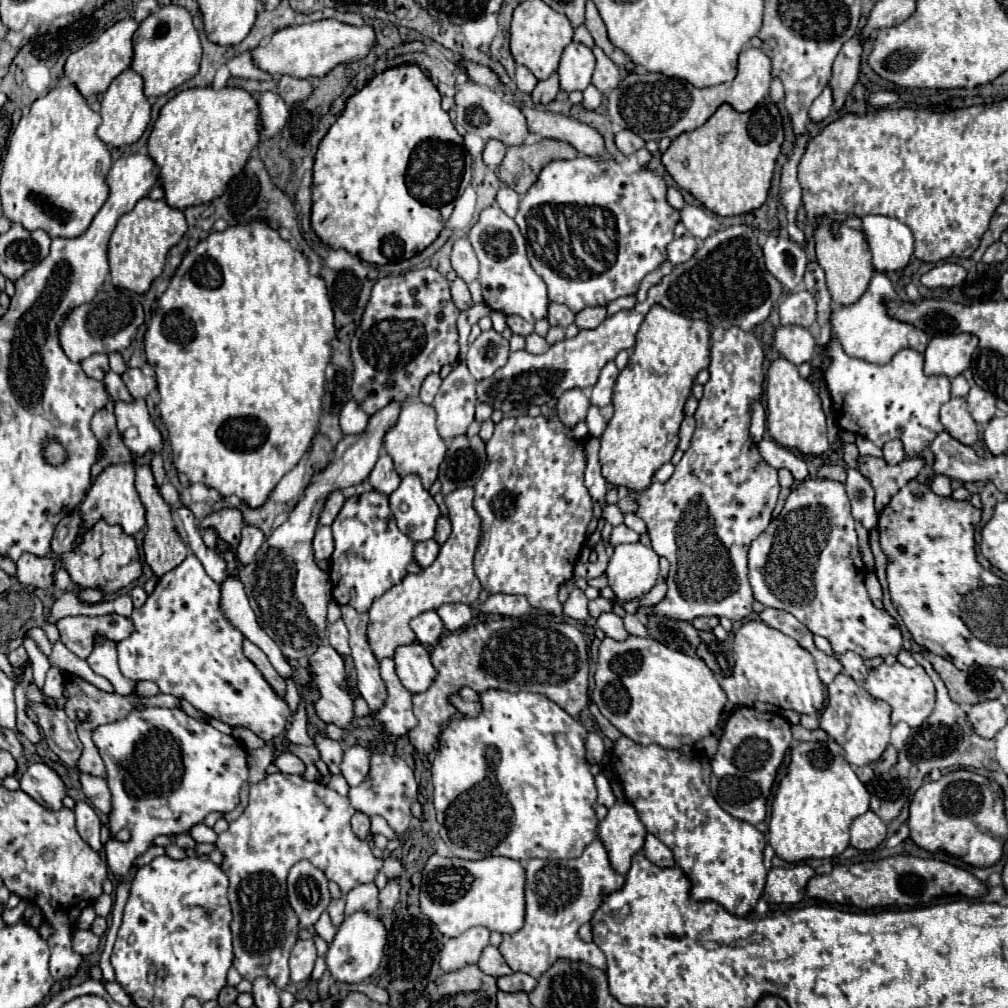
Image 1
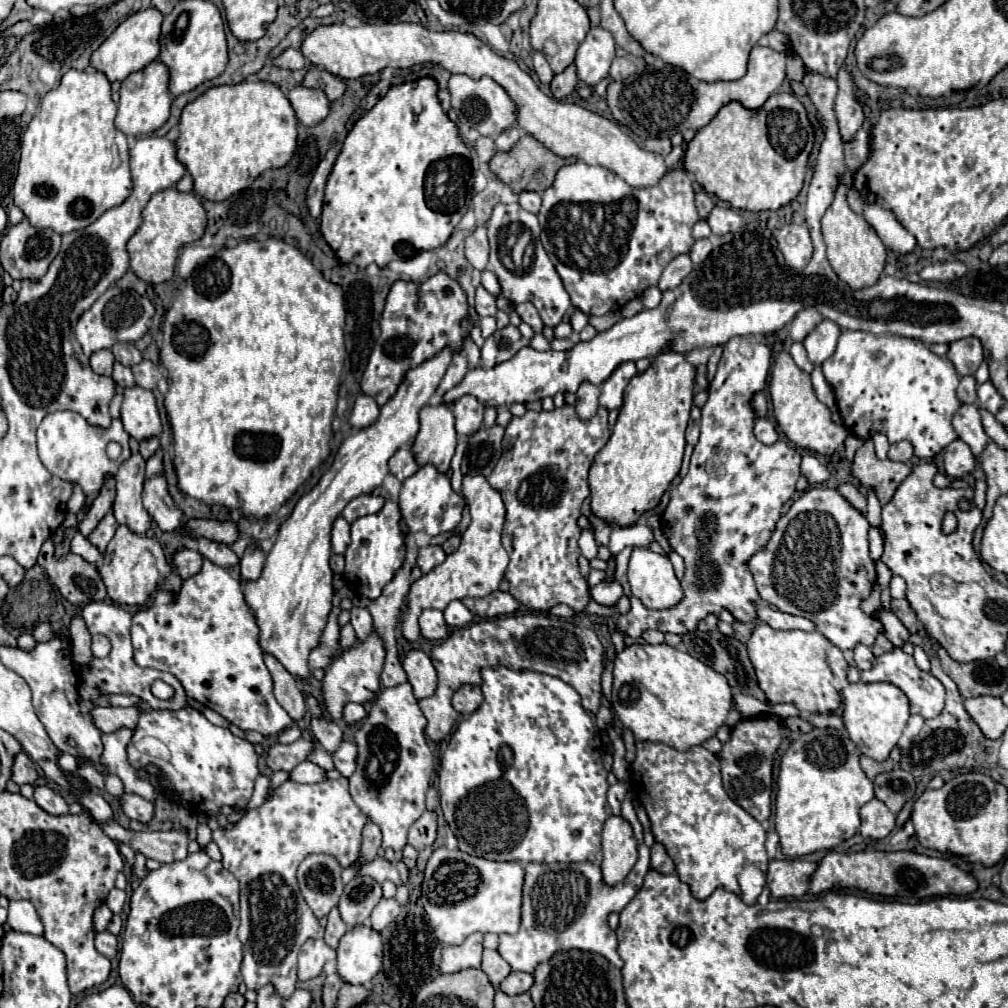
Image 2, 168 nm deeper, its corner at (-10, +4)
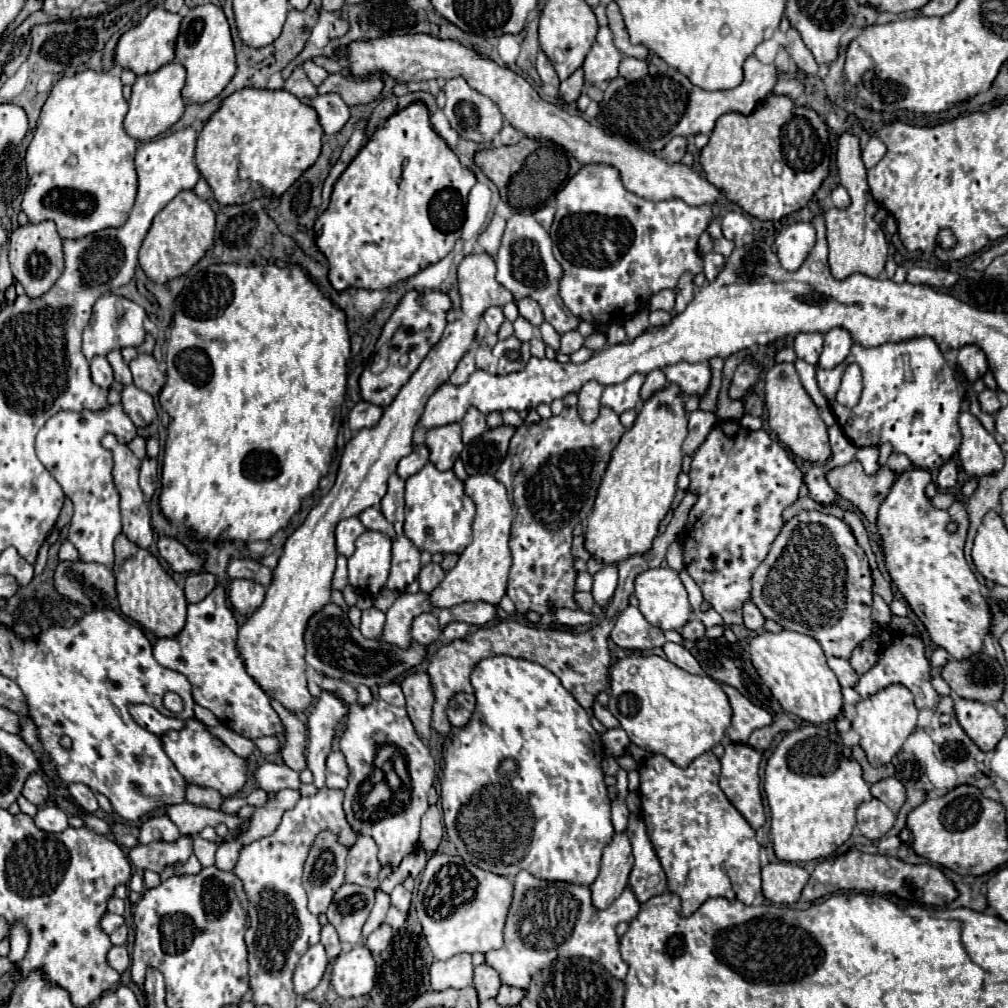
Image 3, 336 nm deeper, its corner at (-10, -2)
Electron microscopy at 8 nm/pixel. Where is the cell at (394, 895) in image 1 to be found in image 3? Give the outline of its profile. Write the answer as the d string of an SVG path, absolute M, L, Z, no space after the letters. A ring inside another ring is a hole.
M381 924L375 932L369 934L365 946L371 948L373 954L379 954L379 952L383 952L383 950L391 944L391 938L393 938L393 930L391 930L391 926L389 926L389 924Z

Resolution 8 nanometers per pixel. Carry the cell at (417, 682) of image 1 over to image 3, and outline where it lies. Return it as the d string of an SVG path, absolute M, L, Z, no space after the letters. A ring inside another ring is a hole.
M413 672L401 682L403 694L407 698L409 718L421 738L429 738L431 734L431 708L435 702L433 684L427 672Z

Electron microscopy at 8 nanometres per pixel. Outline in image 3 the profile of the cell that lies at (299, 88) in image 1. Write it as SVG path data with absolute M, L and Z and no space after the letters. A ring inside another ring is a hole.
M337 72L337 74L329 74L323 80L323 84L317 88L317 92L319 94L335 92L343 98L347 106L355 106L355 104L365 104L365 102L375 100L381 88L383 88L383 82L377 76L355 80L353 76L343 76L341 72Z

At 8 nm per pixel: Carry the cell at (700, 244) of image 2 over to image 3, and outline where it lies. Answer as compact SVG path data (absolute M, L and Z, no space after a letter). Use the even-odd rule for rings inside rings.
M709 252L703 256L703 272L707 276L707 280L713 280L717 274L719 274L719 268L723 268L723 256L717 254L717 252Z

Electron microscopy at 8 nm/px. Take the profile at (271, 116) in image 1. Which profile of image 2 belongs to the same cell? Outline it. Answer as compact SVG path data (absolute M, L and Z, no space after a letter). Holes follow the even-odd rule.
M297 86L287 94L287 98L291 100L299 122L305 126L317 126L327 118L331 110L331 102L319 88Z

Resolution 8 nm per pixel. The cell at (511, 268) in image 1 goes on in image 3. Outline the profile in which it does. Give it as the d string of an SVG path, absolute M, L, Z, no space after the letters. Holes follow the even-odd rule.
M515 212L505 226L505 234L499 246L499 252L495 256L495 264L497 264L497 282L507 288L515 300L521 298L533 298L543 314L545 320L561 334L575 330L579 324L579 318L575 318L565 304L561 302L559 296L559 278L563 274L563 268L559 266L559 262L553 258L551 252L551 238L547 236L547 230L531 216L531 214L521 214Z

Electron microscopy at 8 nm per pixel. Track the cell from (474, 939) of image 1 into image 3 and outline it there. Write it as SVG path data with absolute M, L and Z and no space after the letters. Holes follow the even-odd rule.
M463 952L449 960L435 960L429 968L431 990L465 988L473 984L473 958Z

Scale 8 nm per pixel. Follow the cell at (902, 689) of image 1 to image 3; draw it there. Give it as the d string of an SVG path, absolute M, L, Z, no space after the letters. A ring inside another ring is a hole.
M893 634L893 642L891 646L887 646L881 656L879 656L879 662L875 664L875 668L871 668L867 674L863 674L857 682L857 692L861 694L861 698L867 698L879 690L883 690L885 686L889 684L903 684L909 688L909 692L913 694L915 698L915 706L917 710L925 710L925 708L935 708L935 704L939 702L939 694L933 690L929 678L929 660L925 656L925 646L921 642L921 638L917 636L907 636L907 634Z

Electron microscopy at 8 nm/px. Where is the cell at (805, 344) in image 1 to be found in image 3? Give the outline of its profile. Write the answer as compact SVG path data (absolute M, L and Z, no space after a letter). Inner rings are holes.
M833 328L825 334L825 342L823 342L823 352L819 356L817 366L819 368L835 368L837 364L841 364L851 348L851 336L847 330L843 328Z

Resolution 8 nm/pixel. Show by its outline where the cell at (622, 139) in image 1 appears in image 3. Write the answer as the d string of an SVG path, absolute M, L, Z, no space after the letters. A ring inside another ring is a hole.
M673 138L659 154L661 154L663 160L667 160L667 164L675 164L675 162L679 162L683 158L685 144L687 144L685 138Z

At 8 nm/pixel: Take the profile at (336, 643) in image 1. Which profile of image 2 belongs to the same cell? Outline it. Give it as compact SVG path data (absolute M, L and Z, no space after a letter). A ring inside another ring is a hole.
M351 608L351 624L353 624L355 634L357 634L357 638L361 642L373 630L373 618L371 618L371 614L369 614L367 608Z

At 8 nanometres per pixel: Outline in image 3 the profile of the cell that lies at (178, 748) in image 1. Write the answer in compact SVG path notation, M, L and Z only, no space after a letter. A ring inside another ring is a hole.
M189 718L185 720L185 726L181 730L169 730L161 736L163 750L179 770L179 774L185 778L187 784L201 786L201 788L213 788L217 790L223 798L235 796L247 782L247 760L237 756L227 744L223 744L217 736L209 732L209 728L195 720Z

